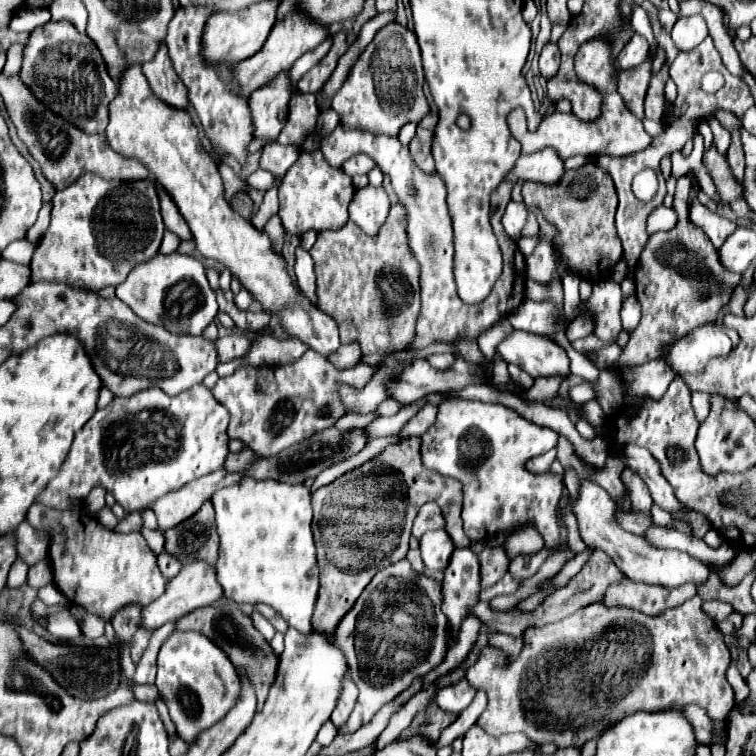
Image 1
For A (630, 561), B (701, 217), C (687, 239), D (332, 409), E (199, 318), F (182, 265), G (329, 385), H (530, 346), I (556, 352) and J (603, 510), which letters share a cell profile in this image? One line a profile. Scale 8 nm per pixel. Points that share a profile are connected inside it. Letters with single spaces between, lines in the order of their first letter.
A J
B
C
D G
E F
H I

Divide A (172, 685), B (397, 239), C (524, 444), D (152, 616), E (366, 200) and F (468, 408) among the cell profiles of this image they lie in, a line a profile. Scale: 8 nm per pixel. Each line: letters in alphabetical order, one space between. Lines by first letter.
A
B
C F
D
E

